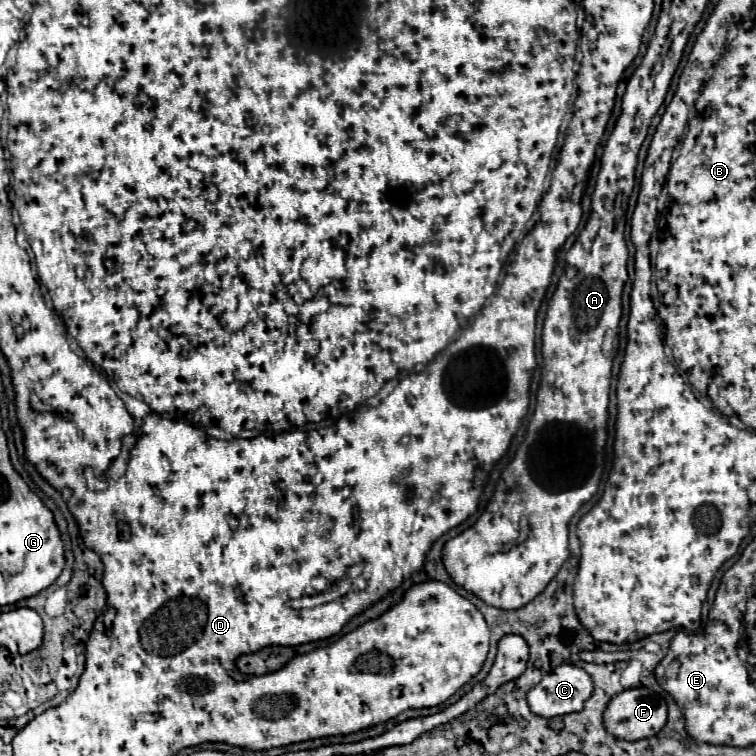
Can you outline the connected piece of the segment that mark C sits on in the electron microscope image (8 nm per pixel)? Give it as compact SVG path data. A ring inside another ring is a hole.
M564 664L552 670L536 684L526 700L534 714L554 718L560 714L578 712L592 694L592 678L578 666Z

